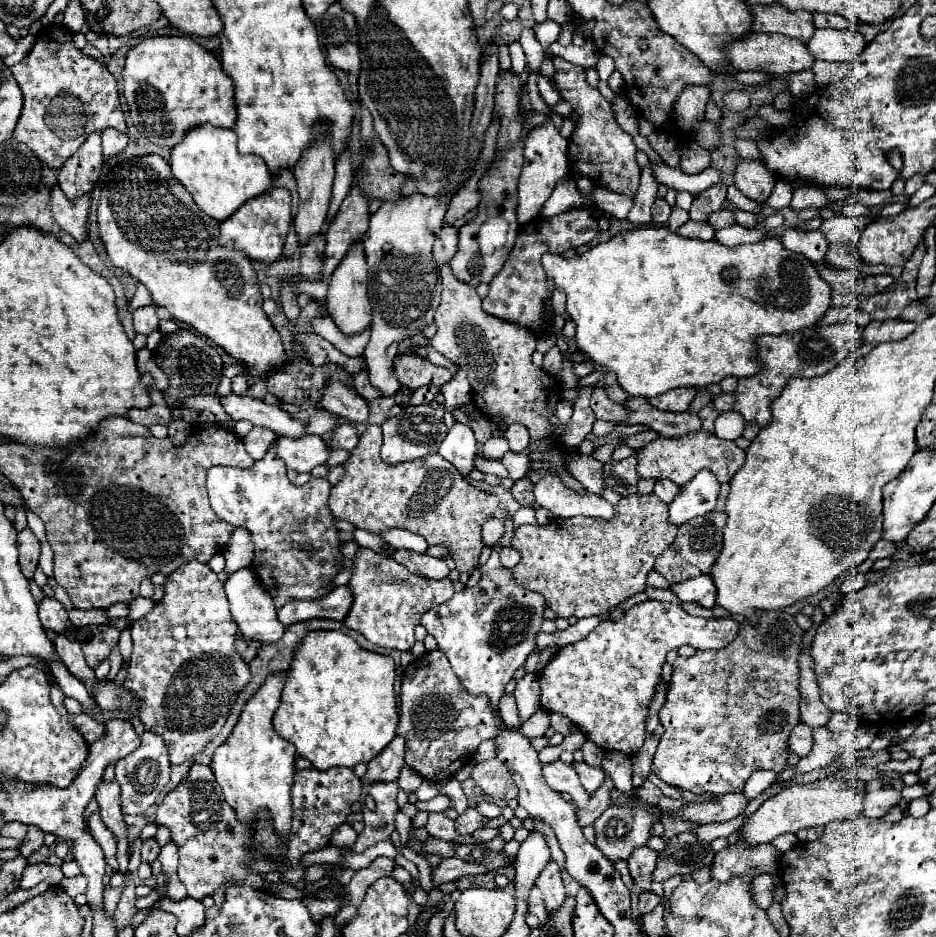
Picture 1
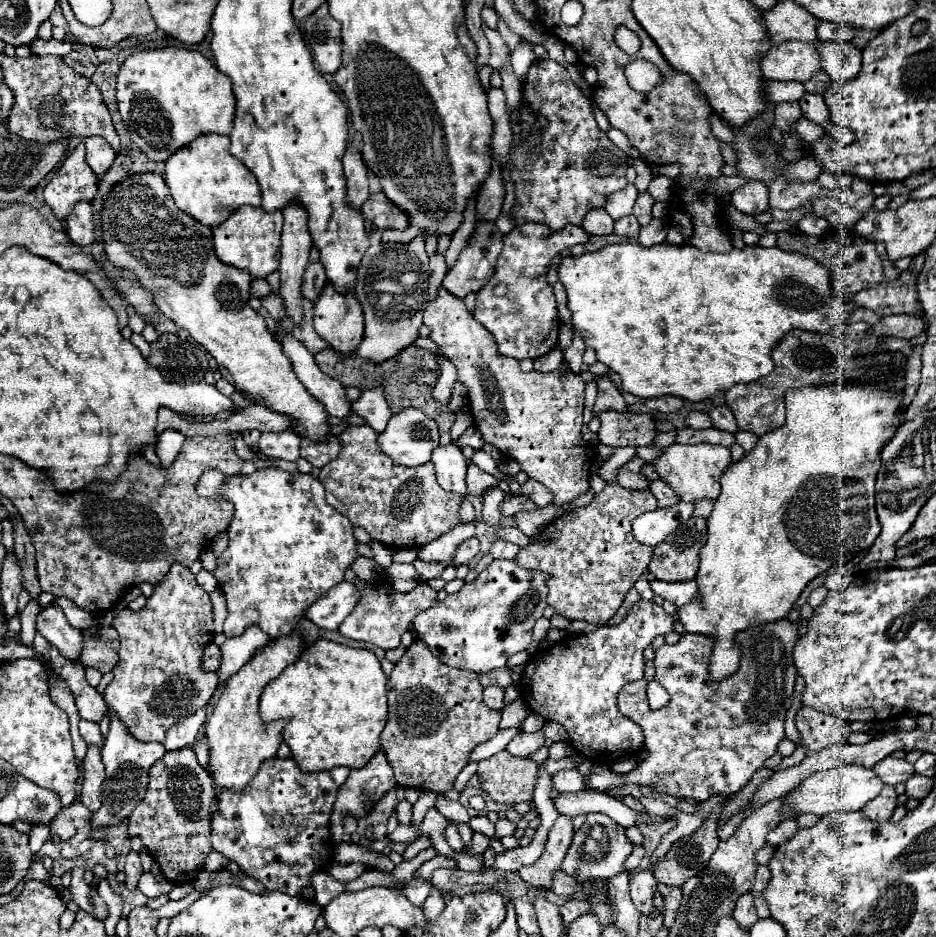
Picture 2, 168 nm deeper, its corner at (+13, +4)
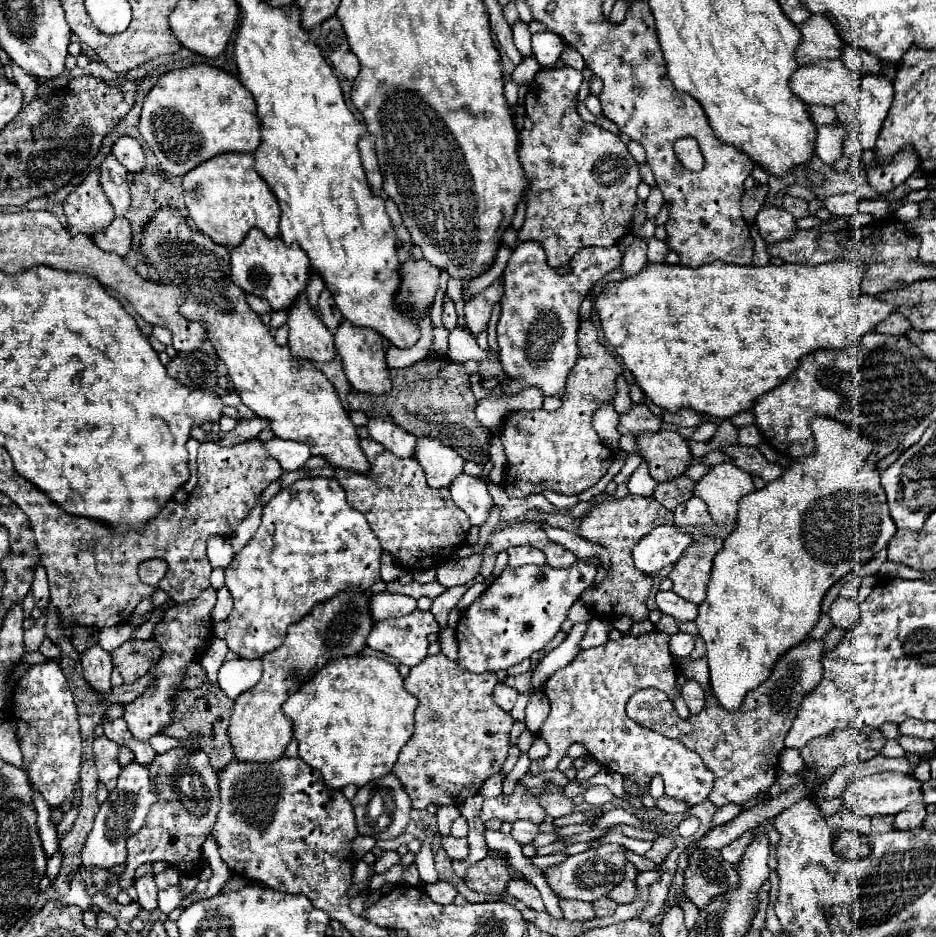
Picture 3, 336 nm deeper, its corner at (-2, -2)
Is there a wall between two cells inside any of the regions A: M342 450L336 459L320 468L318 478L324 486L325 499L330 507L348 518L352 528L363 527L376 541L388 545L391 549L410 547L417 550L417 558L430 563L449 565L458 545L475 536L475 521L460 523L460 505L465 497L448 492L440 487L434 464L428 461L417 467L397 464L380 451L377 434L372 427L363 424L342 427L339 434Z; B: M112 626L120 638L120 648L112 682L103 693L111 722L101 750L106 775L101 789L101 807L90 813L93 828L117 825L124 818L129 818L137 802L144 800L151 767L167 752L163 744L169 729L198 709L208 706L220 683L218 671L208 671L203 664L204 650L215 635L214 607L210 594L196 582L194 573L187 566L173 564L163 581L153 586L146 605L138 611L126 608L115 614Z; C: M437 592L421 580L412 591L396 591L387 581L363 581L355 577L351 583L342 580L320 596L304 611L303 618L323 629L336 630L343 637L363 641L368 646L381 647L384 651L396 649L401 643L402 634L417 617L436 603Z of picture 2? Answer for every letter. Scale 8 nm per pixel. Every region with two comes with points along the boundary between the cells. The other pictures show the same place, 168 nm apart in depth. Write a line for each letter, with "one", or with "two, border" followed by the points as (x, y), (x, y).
A: two, border (459, 522), (446, 532), (416, 549)
B: two, border (107, 706), (114, 711), (122, 724), (138, 739), (160, 742), (162, 744)
C: two, border (351, 582), (358, 594), (357, 601), (351, 612), (338, 625), (337, 630)

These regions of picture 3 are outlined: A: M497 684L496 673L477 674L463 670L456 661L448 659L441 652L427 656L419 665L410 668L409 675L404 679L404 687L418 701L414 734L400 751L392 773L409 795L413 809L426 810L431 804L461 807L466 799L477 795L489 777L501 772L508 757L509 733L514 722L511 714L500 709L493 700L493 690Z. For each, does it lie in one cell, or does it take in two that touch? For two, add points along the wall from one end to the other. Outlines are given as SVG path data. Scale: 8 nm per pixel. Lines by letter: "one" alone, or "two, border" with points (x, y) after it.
A: one

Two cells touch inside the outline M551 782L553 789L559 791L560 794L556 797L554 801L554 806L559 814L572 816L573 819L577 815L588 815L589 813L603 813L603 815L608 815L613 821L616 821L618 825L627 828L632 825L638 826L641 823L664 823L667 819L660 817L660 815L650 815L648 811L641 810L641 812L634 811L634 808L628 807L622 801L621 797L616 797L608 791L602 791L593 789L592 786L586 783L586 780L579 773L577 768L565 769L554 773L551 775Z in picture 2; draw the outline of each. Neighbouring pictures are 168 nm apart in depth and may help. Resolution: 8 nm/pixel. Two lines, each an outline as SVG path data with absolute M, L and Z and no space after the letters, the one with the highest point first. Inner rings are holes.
M577 768L565 769L551 775L551 782L553 789L563 792L579 792L581 789L585 789L586 780L579 773Z
M587 783L585 789L560 793L553 801L559 814L572 816L574 819L577 815L603 813L624 828L638 826L641 823L659 824L667 820L660 815L650 815L645 810L634 811L634 808L625 805L621 797L616 797L608 791L593 789Z

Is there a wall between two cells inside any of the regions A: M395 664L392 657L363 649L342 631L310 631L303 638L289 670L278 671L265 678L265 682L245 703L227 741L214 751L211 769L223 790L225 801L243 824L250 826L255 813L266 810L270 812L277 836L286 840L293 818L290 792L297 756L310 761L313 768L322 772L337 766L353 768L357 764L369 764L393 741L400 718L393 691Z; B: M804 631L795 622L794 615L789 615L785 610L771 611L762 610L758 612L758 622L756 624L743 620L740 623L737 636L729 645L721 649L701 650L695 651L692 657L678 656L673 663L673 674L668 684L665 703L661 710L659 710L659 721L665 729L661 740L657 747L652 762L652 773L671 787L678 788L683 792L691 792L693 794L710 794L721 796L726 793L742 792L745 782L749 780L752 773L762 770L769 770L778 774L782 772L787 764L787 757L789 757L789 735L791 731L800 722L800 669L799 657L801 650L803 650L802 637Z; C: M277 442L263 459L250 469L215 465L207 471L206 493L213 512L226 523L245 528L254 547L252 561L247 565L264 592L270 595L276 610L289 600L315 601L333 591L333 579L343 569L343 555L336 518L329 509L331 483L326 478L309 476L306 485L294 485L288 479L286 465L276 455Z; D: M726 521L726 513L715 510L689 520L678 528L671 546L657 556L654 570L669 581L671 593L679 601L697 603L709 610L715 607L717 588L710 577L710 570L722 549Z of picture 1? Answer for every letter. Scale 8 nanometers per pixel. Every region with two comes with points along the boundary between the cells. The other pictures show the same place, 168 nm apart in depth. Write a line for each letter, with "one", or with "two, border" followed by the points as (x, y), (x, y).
A: two, border (286, 672), (285, 683), (271, 723), (274, 730), (293, 746), (296, 756)
B: one
C: one
D: two, border (709, 574), (700, 574), (693, 578), (674, 582), (671, 585)

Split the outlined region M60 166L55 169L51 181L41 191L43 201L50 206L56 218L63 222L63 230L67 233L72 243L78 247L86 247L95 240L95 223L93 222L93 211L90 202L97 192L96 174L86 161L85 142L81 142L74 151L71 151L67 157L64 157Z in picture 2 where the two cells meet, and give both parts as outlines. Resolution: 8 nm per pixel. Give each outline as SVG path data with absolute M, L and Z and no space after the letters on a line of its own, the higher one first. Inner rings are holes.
M84 141L59 164L41 195L56 218L63 222L78 202L92 202L99 178L86 161Z
M78 202L72 212L63 221L63 230L72 243L78 247L86 247L95 240L95 223L90 202Z

